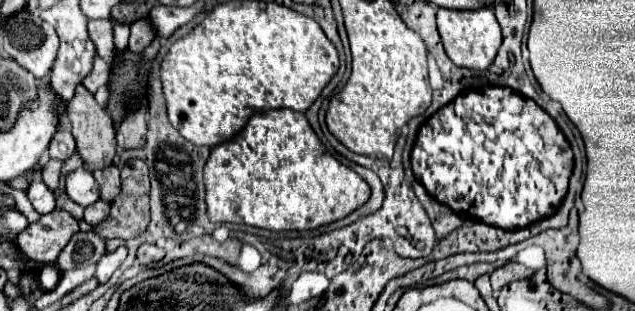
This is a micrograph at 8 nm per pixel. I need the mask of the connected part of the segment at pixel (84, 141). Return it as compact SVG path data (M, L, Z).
M82 84L76 88L74 98L68 102L66 116L72 122L72 136L76 138L76 150L82 156L86 170L92 172L96 168L110 166L116 154L116 130L114 130L112 118L106 114L104 106L100 106Z

